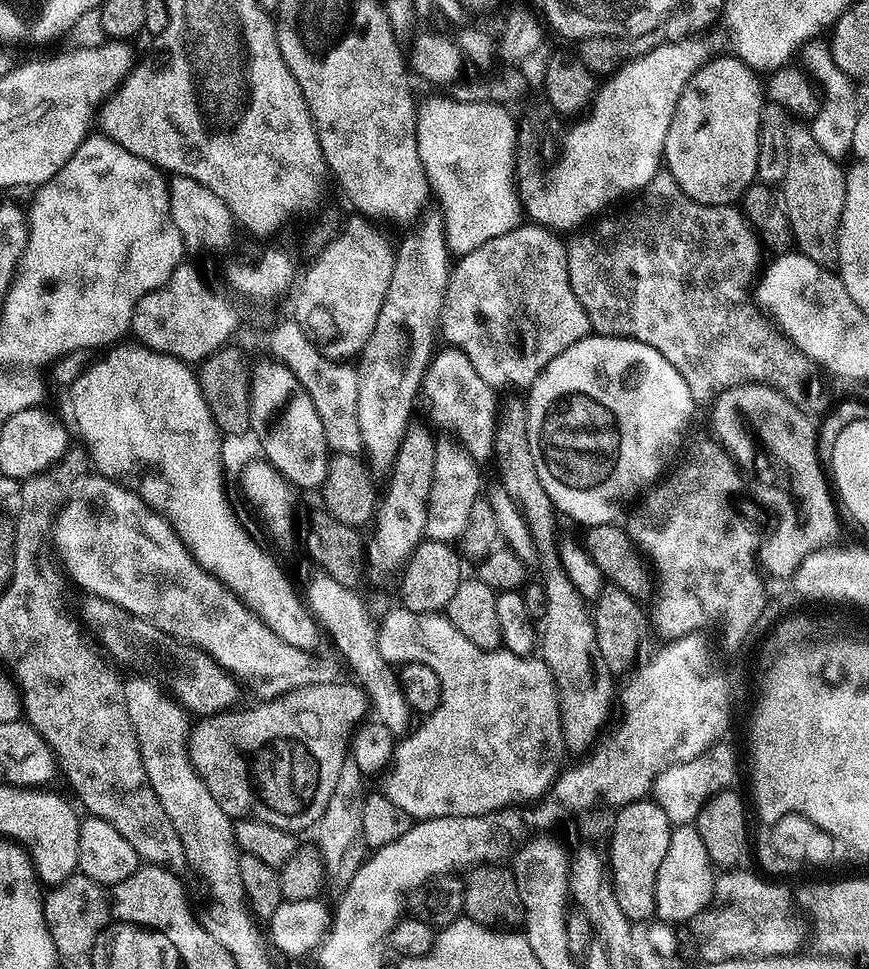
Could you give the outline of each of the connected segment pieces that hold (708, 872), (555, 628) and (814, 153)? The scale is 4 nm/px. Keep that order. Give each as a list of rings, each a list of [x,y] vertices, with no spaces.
[[[692,824],[675,825],[670,834],[670,847],[666,849],[666,855],[662,858],[662,866],[658,866],[656,916],[661,921],[669,922],[674,926],[680,926],[683,920],[685,922],[693,921],[697,915],[713,903],[717,877],[718,872],[712,863],[710,854],[706,854],[706,846],[702,842],[702,834],[698,834],[698,830]]]
[[[520,399],[512,401],[508,410],[508,414],[499,415],[492,458],[495,458],[498,468],[499,487],[519,509],[536,548],[537,579],[546,595],[546,614],[538,622],[540,656],[555,682],[564,749],[569,755],[582,756],[595,745],[593,742],[610,714],[616,692],[612,686],[614,677],[600,658],[593,615],[587,601],[562,566],[560,540],[556,534],[558,516],[546,490],[542,490],[533,452],[528,444],[527,407]]]
[[[796,122],[788,128],[788,158],[782,181],[782,199],[786,218],[790,218],[794,248],[810,258],[810,262],[818,262],[818,266],[829,270],[835,269],[840,262],[840,219],[846,206],[847,181],[841,161],[830,158],[830,154],[814,142],[811,127]]]

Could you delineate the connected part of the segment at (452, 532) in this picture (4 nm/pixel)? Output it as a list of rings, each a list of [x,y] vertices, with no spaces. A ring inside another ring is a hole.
[[[442,438],[436,440],[432,489],[428,495],[428,513],[424,527],[425,537],[429,540],[454,542],[463,537],[470,510],[478,499],[476,483],[480,480],[480,472],[476,469],[477,461],[467,448],[461,446],[455,439],[452,440]]]

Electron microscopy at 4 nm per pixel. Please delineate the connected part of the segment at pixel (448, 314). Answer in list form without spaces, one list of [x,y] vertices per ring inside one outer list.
[[[528,222],[528,225],[526,224],[517,225],[506,234],[498,235],[498,237],[484,242],[482,246],[478,246],[478,249],[471,251],[470,254],[459,257],[449,271],[448,284],[444,291],[440,321],[438,323],[441,339],[443,336],[447,345],[462,350],[467,358],[470,359],[470,364],[477,371],[478,376],[493,388],[508,384],[518,386],[521,390],[531,387],[541,370],[552,360],[554,352],[570,347],[574,342],[580,341],[582,337],[591,333],[586,312],[578,301],[577,295],[574,294],[573,287],[570,286],[567,243],[563,239],[560,240],[557,237],[559,235],[553,229],[544,228],[532,222]]]

